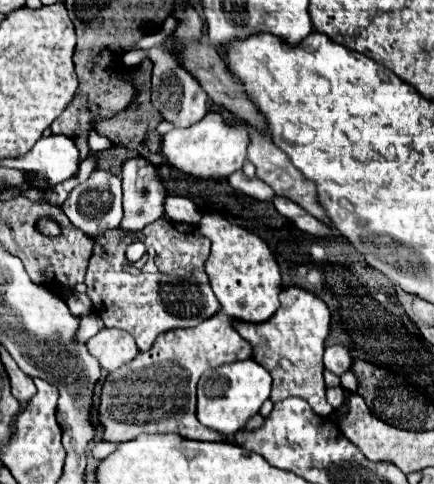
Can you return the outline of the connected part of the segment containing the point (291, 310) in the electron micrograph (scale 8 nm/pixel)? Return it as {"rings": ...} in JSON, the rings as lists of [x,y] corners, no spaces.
{"rings":[[[296,286],[284,288],[280,294],[280,308],[270,318],[270,322],[262,324],[234,322],[234,328],[238,328],[238,334],[246,342],[250,342],[252,360],[256,360],[270,372],[272,402],[280,402],[290,396],[300,396],[308,400],[308,404],[316,414],[328,416],[334,412],[334,408],[326,402],[326,384],[322,378],[324,372],[322,354],[324,354],[324,340],[330,330],[330,312],[316,294]]]}

